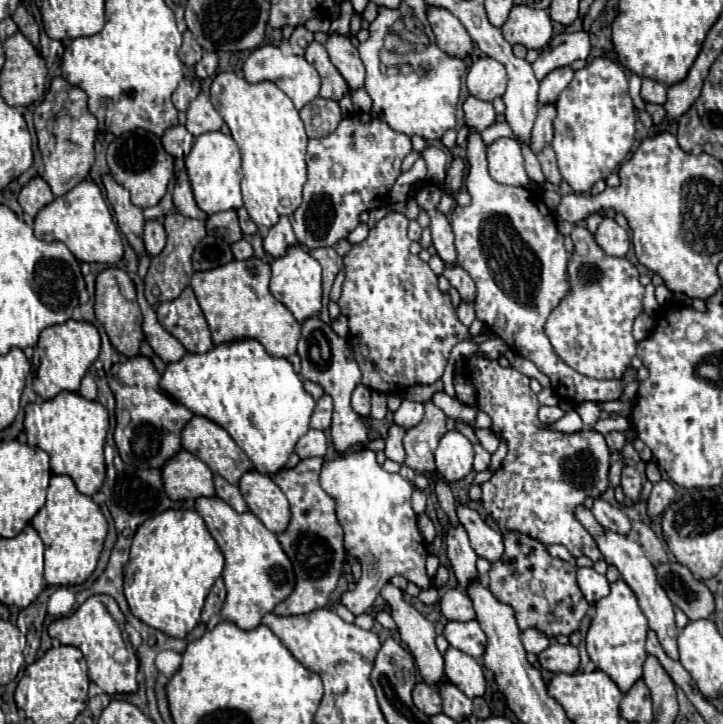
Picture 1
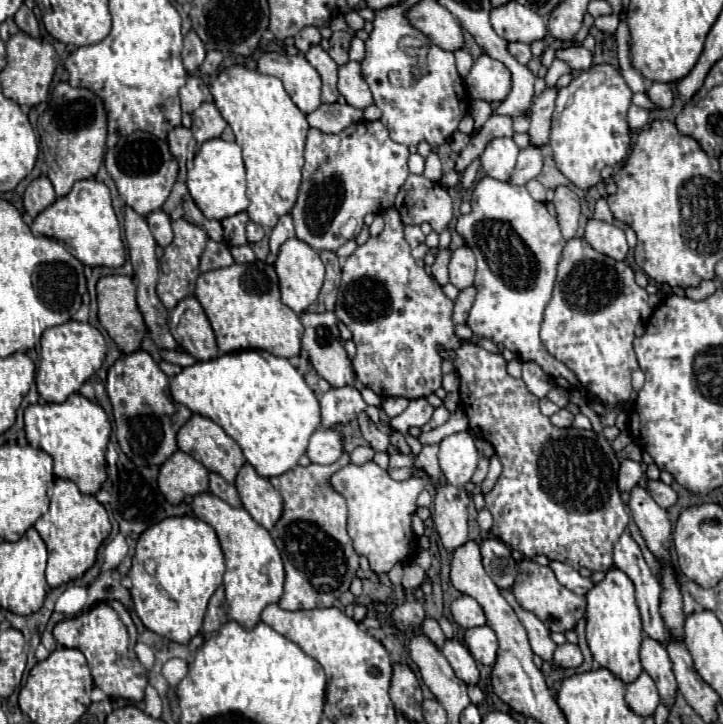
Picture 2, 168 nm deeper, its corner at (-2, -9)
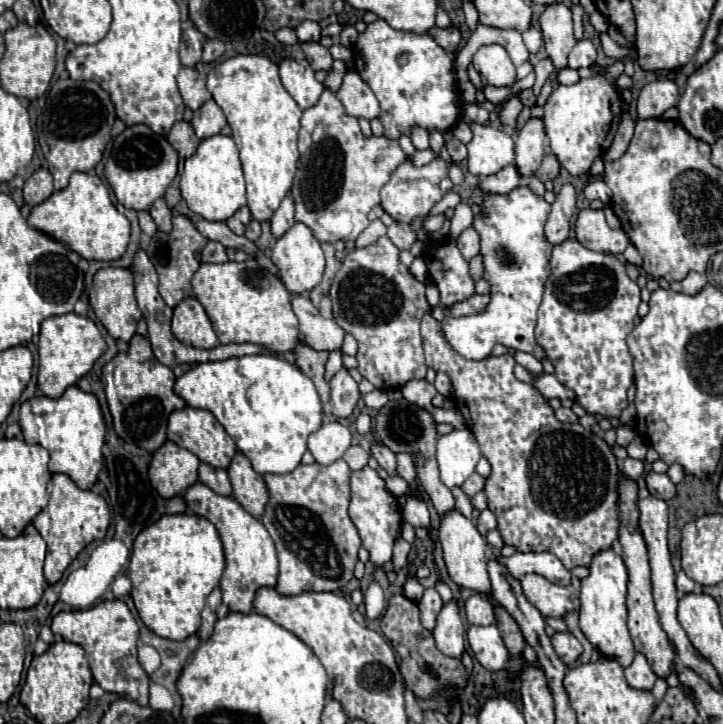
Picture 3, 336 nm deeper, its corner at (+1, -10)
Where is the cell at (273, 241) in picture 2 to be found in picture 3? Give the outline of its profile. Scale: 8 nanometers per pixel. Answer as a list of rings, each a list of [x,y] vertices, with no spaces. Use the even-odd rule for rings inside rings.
[[[290,194],[282,200],[280,208],[274,212],[270,222],[272,222],[272,236],[274,238],[280,238],[284,232],[288,232],[294,226],[294,202],[292,202]]]

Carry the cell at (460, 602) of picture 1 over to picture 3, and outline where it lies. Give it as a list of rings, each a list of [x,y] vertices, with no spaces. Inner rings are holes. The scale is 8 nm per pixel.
[[[474,594],[466,600],[464,604],[464,612],[466,612],[466,620],[468,624],[476,624],[476,626],[488,626],[494,624],[494,612],[492,612],[492,602],[482,596],[482,594]]]

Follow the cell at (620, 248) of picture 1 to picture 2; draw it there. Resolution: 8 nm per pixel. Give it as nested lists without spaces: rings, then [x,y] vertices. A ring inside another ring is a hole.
[[[589,219],[587,227],[585,227],[585,241],[599,253],[623,261],[629,247],[627,247],[627,239],[623,229],[605,223],[605,221],[597,221],[597,219]]]

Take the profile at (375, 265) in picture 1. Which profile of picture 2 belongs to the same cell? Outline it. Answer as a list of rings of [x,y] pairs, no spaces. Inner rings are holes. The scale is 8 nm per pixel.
[[[387,209],[383,213],[385,229],[377,237],[357,247],[343,263],[343,277],[337,291],[335,315],[337,319],[353,333],[353,343],[357,345],[357,355],[353,359],[353,369],[357,379],[373,389],[379,397],[405,397],[417,399],[427,397],[431,391],[441,387],[441,357],[439,349],[455,349],[461,345],[461,339],[453,331],[453,301],[447,299],[441,291],[441,285],[425,273],[425,269],[415,265],[411,257],[411,247],[403,237],[405,225],[399,219],[397,209]]]

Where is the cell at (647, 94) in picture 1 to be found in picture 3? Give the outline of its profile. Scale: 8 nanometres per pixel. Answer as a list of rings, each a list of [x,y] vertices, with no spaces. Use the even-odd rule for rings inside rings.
[[[654,80],[638,96],[638,118],[658,118],[664,110],[676,106],[678,98],[678,86],[672,80]]]

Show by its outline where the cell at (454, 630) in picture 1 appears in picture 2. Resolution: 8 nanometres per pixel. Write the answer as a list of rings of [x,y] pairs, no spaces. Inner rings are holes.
[[[483,625],[483,627],[473,627],[465,631],[465,643],[471,651],[471,655],[483,663],[483,665],[493,665],[497,659],[497,649],[499,649],[499,641],[497,635],[491,627]]]

